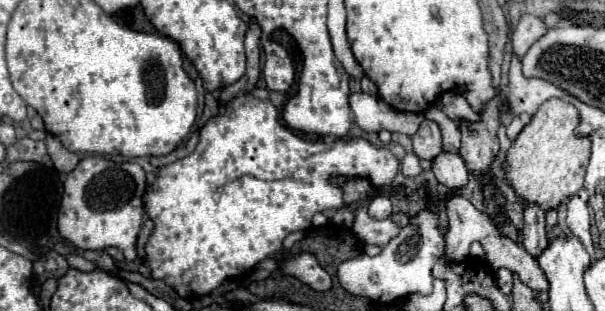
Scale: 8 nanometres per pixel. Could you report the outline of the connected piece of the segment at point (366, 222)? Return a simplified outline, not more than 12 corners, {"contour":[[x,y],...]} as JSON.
{"contour":[[366,201],[356,213],[354,233],[384,247],[400,233],[391,218],[376,221]]}

